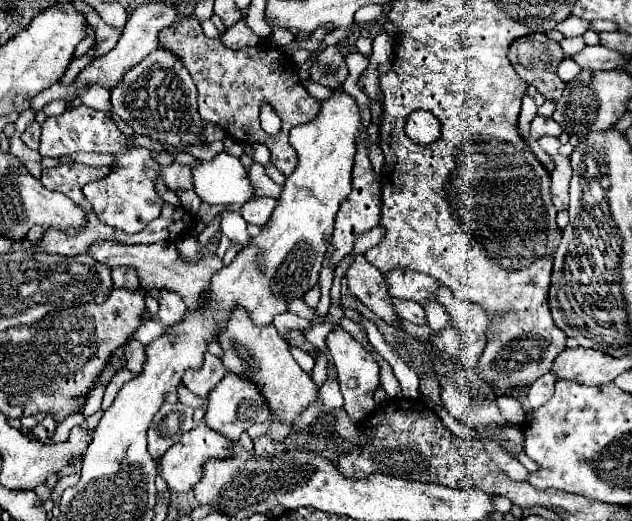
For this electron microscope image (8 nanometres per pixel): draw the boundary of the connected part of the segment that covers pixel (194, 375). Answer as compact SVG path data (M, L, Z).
M205 353L205 361L201 369L191 369L183 375L183 385L199 395L199 397L207 397L211 389L215 389L215 385L223 379L225 375L225 367L221 363L221 359L213 357L211 353Z

